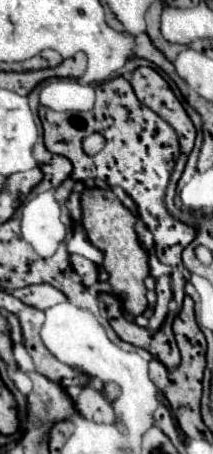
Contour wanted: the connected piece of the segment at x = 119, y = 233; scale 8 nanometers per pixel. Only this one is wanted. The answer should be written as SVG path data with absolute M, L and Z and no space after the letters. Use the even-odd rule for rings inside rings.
M85 188L81 194L81 214L83 228L87 232L89 242L103 252L103 268L109 272L109 284L113 294L121 300L125 312L139 316L147 308L145 284L143 280L149 276L149 260L143 246L137 240L135 222L137 218L119 202L119 198L111 190L101 188Z

